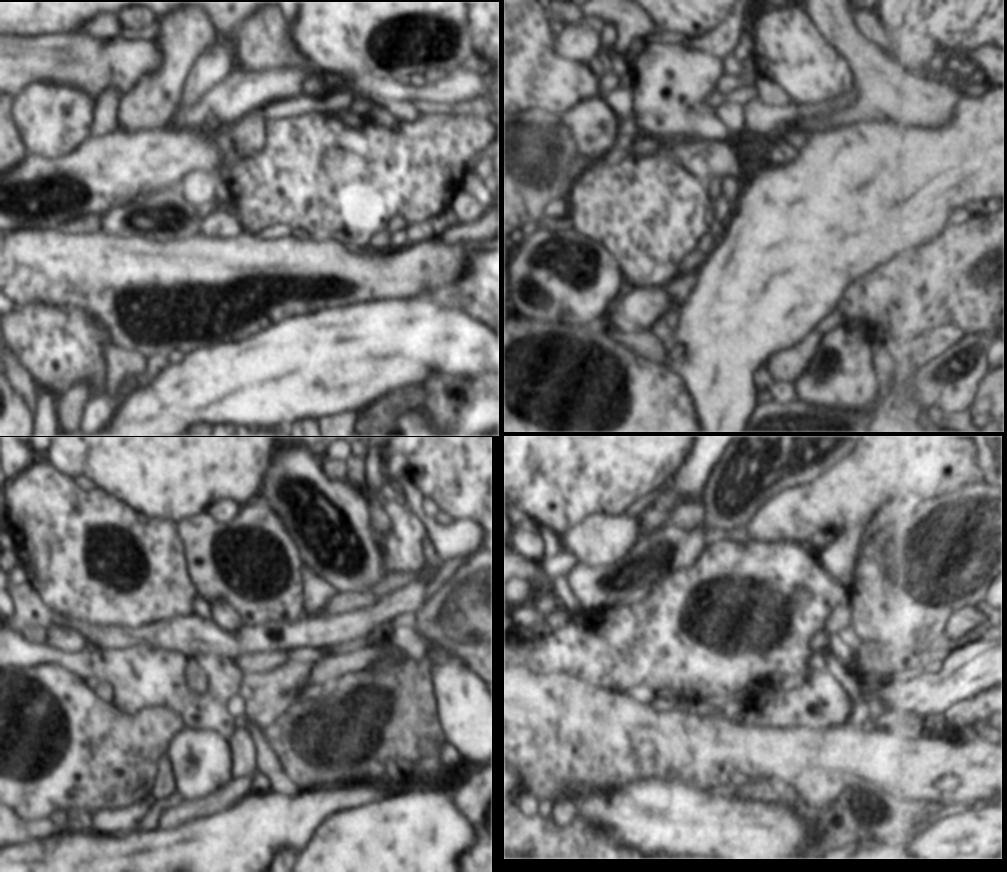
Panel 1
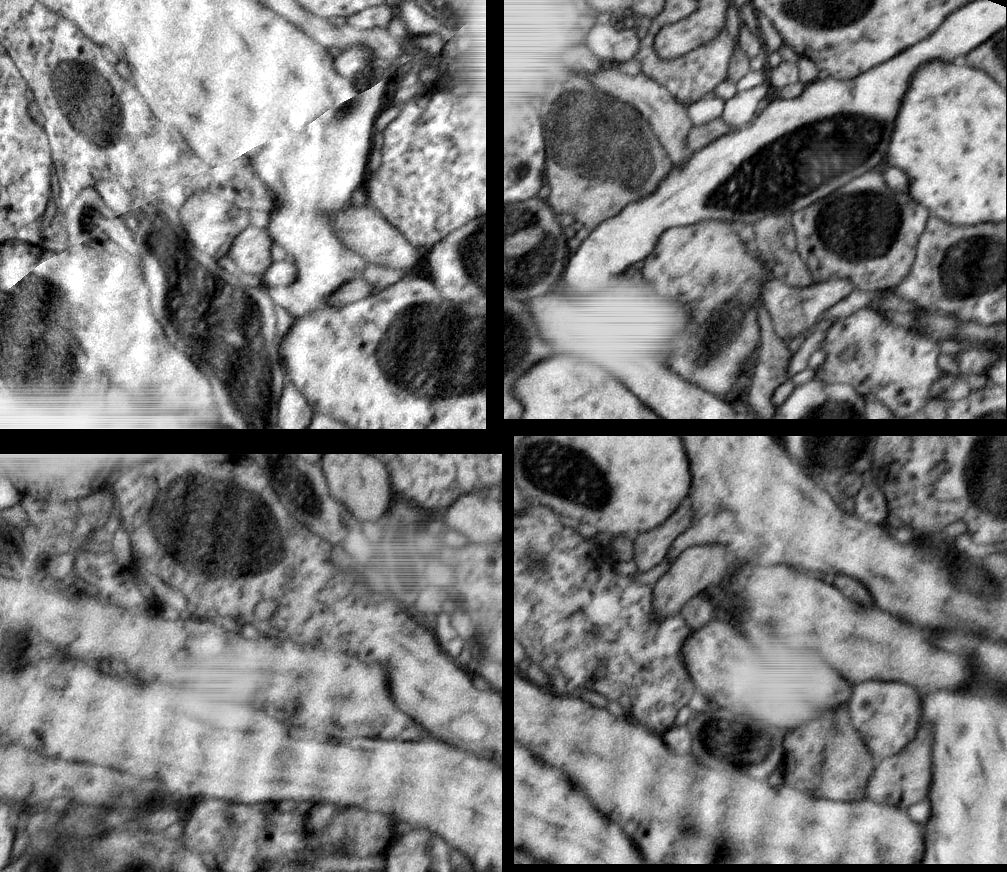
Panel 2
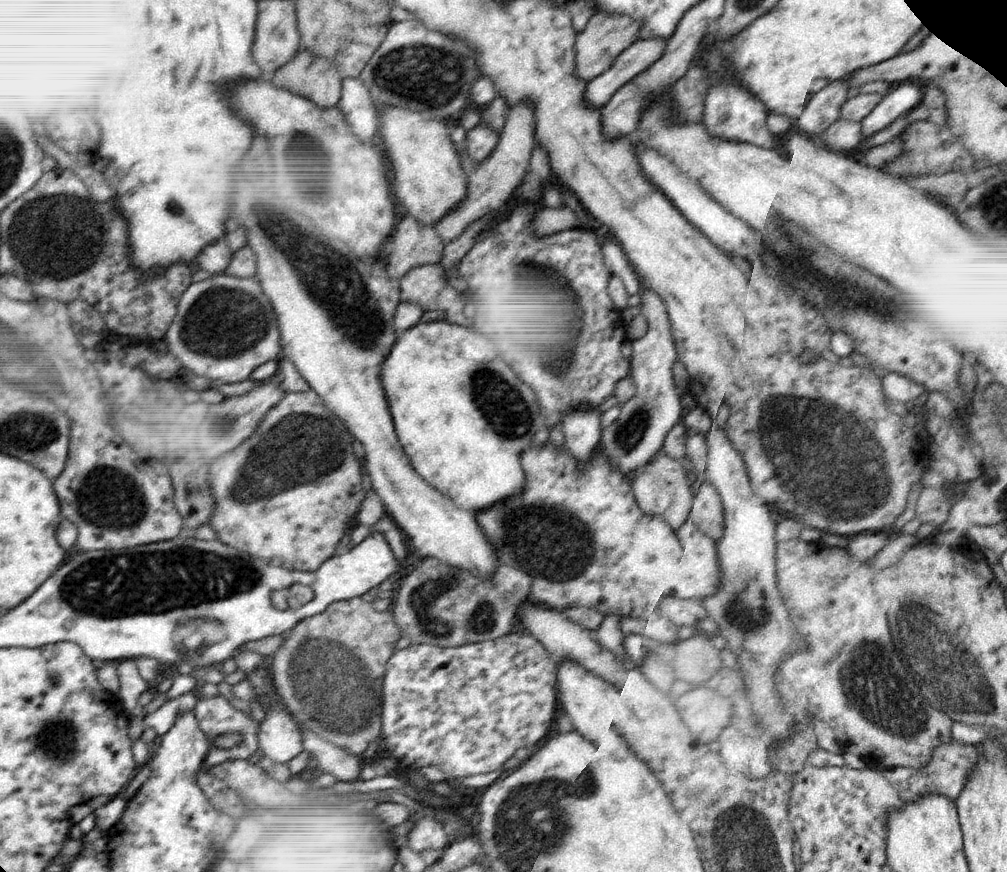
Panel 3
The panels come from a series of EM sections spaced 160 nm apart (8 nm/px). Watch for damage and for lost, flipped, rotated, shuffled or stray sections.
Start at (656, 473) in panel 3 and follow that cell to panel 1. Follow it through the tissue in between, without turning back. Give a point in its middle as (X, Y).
(599, 539)

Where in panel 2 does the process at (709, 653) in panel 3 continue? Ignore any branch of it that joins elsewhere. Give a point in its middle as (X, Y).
(254, 253)

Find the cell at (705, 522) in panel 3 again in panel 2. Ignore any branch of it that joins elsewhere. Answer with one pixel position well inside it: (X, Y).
(298, 416)

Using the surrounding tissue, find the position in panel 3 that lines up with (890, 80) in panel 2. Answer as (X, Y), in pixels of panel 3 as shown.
(33, 630)

